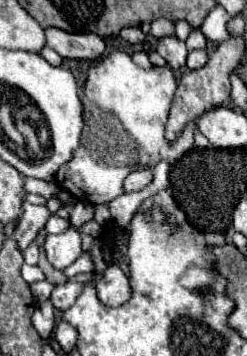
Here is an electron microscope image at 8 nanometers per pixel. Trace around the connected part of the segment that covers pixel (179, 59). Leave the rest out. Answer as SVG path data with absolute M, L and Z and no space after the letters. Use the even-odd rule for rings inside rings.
M166 36L166 38L158 40L156 52L168 62L168 66L172 70L180 70L180 68L186 66L188 50L186 50L186 44L180 42L176 36Z

